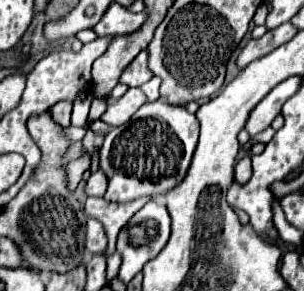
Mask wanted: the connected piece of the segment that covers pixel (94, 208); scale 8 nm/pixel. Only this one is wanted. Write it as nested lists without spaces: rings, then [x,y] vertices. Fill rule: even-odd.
[[[88,197],[86,207],[84,207],[86,215],[102,221],[106,235],[108,235],[108,249],[104,253],[106,257],[114,251],[120,229],[130,221],[130,217],[134,213],[138,213],[138,209],[142,209],[146,205],[146,201],[152,201],[152,199],[140,197],[138,201],[130,201],[130,203],[110,203],[104,197]]]

